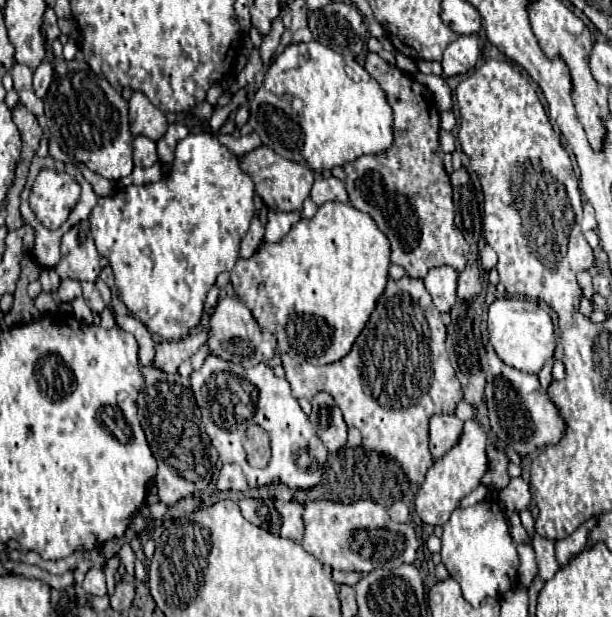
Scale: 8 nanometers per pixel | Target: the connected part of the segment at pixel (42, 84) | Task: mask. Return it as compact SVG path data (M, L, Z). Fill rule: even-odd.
M42 61L40 67L34 71L34 91L36 91L36 95L38 95L40 99L46 97L48 87L50 87L50 83L52 83L52 75L54 75L54 67L52 67L52 63L48 63L48 61Z

